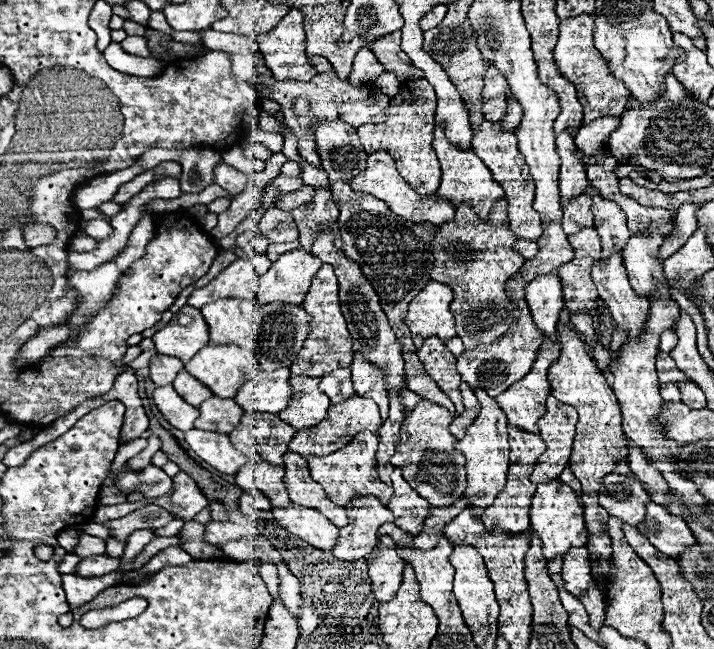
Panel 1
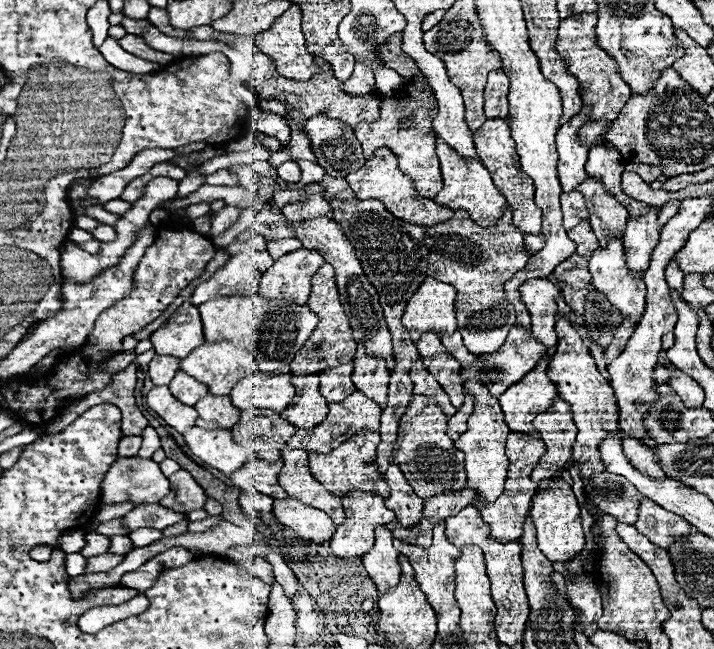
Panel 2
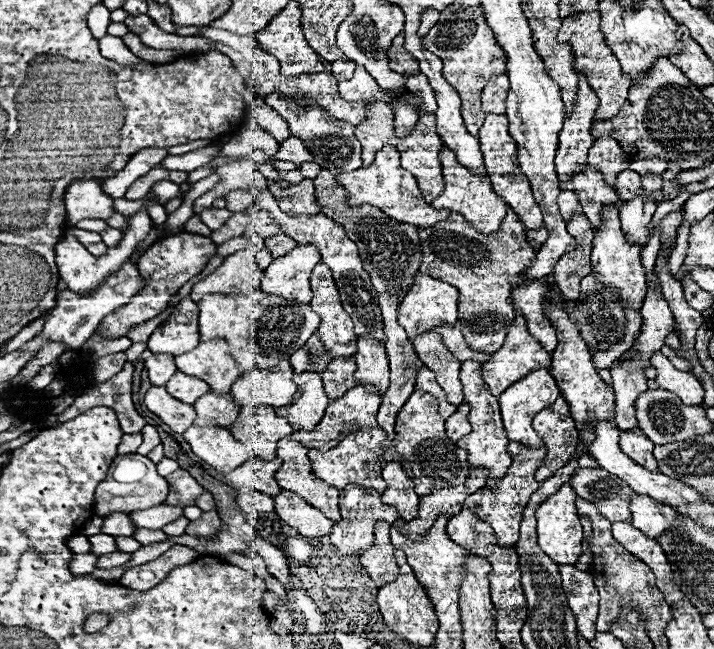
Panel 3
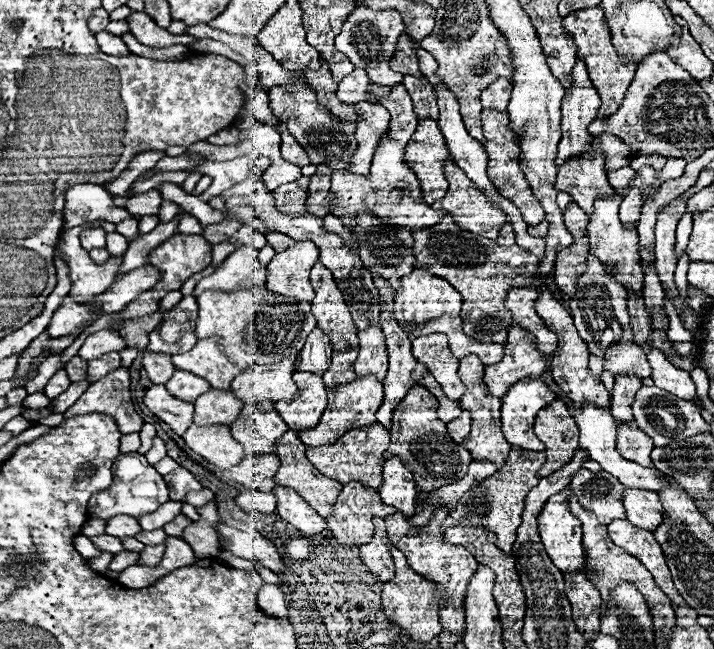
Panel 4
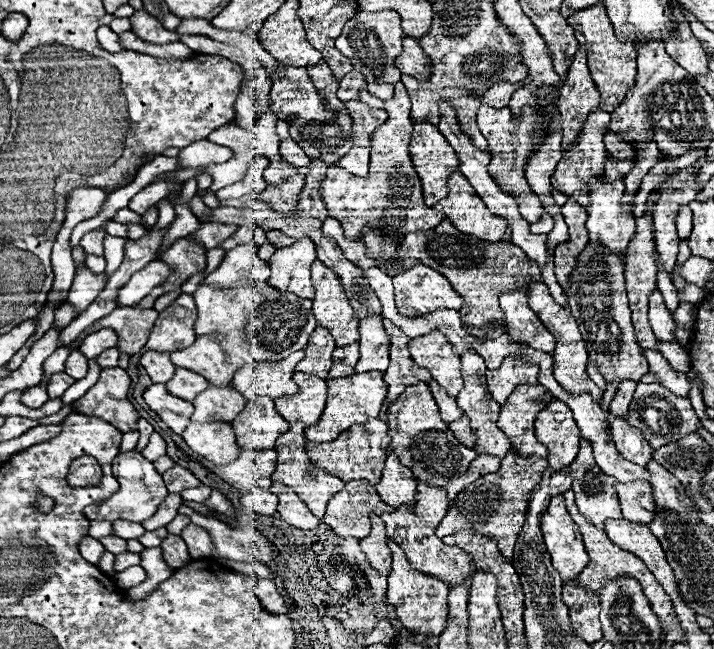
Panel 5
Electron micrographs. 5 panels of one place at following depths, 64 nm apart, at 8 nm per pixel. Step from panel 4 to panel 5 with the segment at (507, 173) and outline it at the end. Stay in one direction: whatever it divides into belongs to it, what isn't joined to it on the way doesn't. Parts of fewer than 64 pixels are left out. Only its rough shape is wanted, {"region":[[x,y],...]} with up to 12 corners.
{"region":[[480,106],[488,172],[534,224],[544,208],[526,182],[524,164],[542,128],[560,126],[556,108]]}

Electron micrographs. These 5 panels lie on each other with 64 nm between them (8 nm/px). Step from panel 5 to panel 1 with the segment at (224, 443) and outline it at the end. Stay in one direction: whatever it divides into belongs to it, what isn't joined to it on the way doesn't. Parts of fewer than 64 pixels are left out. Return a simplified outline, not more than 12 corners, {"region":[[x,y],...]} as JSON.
{"region":[[186,430],[190,448],[222,474],[238,474],[250,460],[228,434]]}

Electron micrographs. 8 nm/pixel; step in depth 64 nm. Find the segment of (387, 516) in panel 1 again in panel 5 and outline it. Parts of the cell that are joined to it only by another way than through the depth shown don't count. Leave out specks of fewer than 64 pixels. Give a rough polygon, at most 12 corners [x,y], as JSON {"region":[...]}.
{"region":[[366,480],[328,502],[324,524],[340,538],[370,534],[370,514],[394,510]]}

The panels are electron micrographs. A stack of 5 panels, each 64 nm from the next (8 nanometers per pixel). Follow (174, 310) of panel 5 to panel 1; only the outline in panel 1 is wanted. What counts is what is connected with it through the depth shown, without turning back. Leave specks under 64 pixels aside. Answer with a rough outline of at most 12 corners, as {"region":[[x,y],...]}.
{"region":[[184,306],[152,336],[184,364],[208,344],[200,310]]}

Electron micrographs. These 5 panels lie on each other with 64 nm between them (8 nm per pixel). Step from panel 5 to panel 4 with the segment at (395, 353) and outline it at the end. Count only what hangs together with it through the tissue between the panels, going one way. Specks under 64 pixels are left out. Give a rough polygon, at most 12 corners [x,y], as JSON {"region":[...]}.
{"region":[[384,300],[380,324],[390,356],[376,422],[390,430],[392,412],[426,366],[412,356],[410,336]]}

